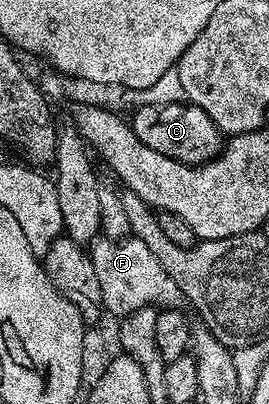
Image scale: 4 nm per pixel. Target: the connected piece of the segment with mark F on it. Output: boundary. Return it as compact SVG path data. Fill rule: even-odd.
M100 237L91 244L90 254L94 273L98 277L98 289L102 289L102 308L115 317L123 317L143 307L176 309L181 306L182 296L178 285L162 269L162 261L150 253L141 239L108 239Z

